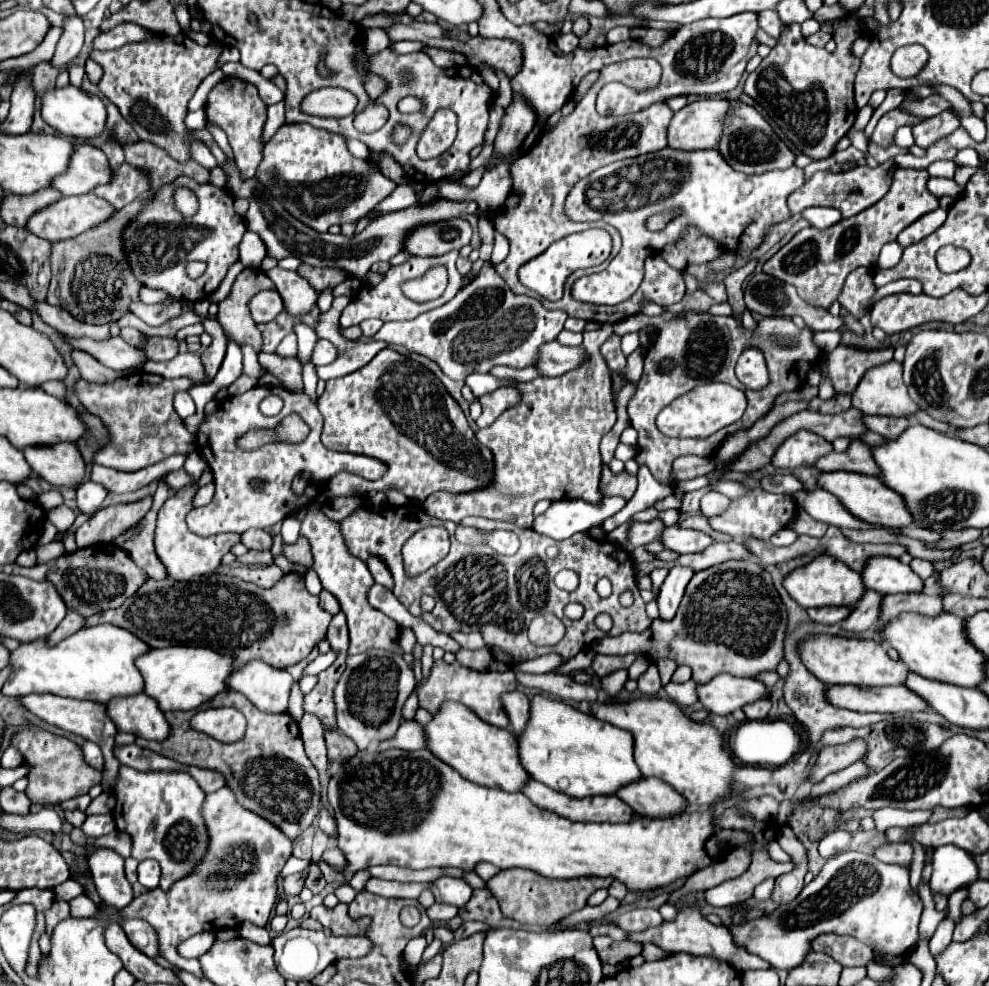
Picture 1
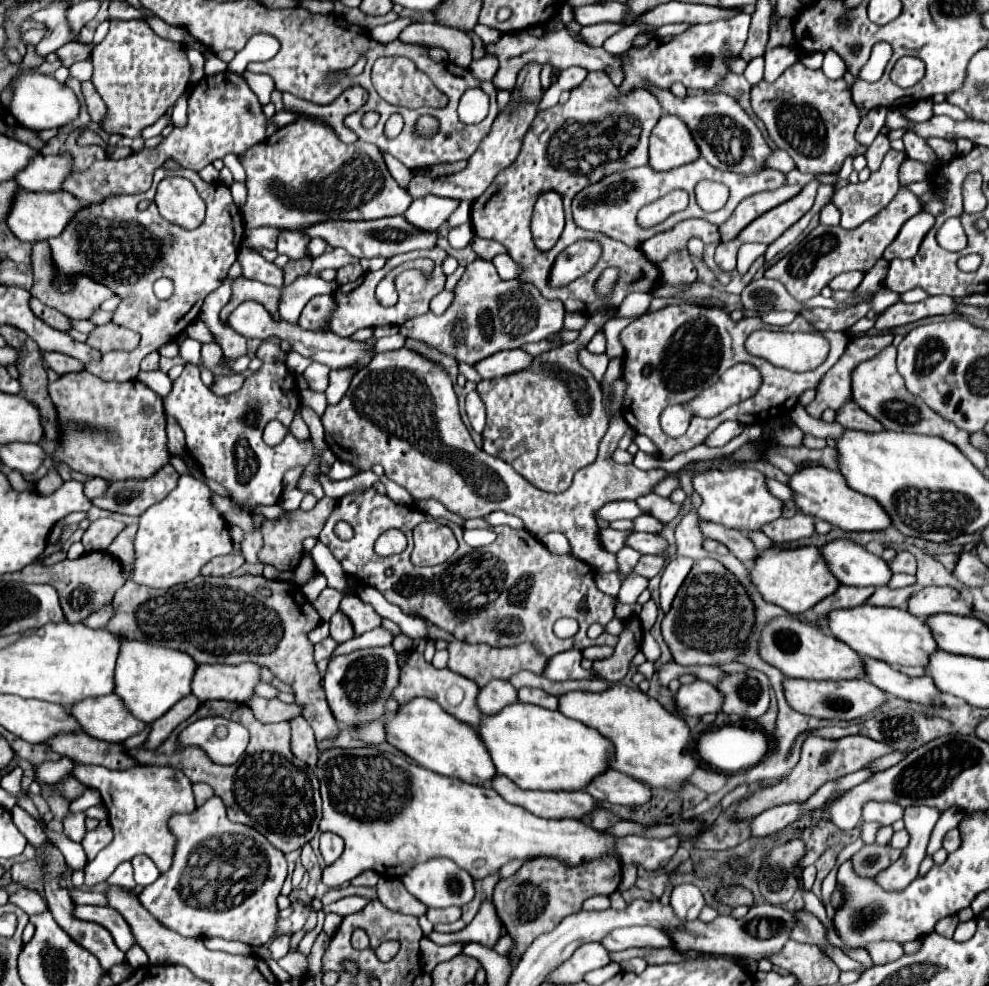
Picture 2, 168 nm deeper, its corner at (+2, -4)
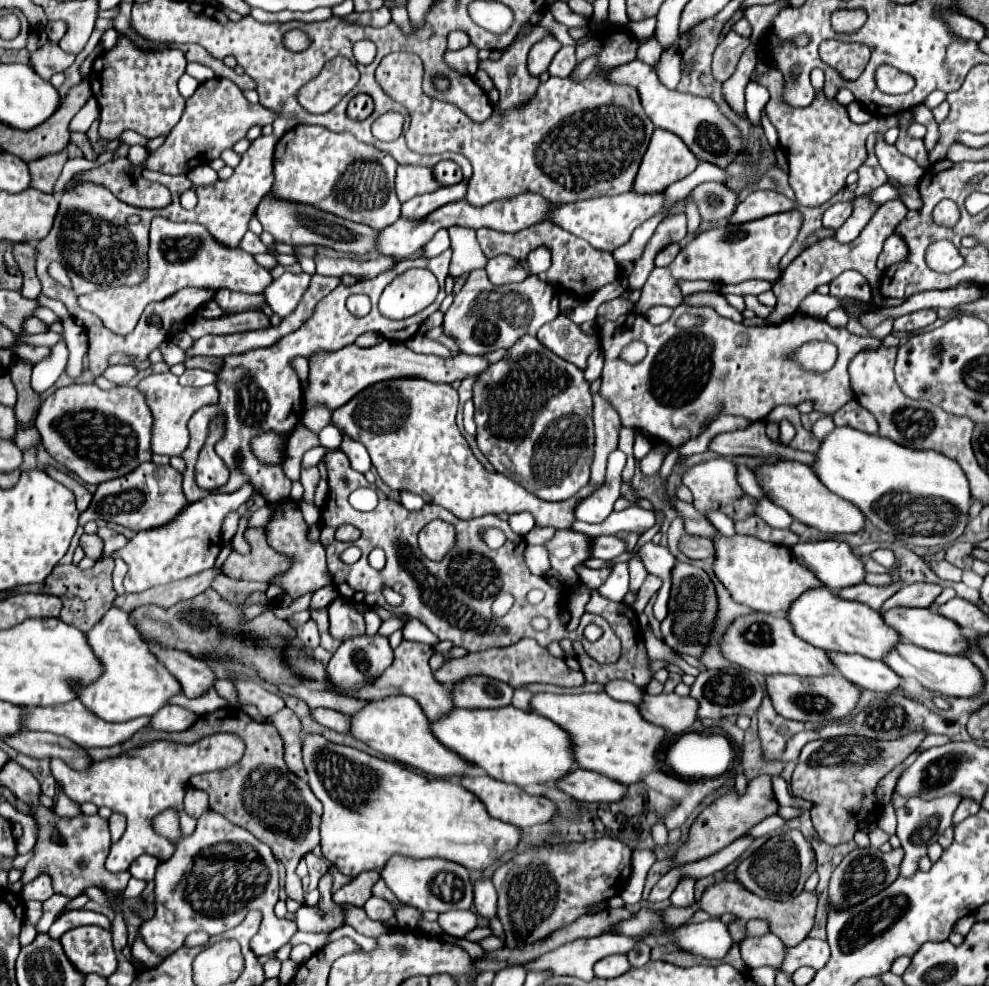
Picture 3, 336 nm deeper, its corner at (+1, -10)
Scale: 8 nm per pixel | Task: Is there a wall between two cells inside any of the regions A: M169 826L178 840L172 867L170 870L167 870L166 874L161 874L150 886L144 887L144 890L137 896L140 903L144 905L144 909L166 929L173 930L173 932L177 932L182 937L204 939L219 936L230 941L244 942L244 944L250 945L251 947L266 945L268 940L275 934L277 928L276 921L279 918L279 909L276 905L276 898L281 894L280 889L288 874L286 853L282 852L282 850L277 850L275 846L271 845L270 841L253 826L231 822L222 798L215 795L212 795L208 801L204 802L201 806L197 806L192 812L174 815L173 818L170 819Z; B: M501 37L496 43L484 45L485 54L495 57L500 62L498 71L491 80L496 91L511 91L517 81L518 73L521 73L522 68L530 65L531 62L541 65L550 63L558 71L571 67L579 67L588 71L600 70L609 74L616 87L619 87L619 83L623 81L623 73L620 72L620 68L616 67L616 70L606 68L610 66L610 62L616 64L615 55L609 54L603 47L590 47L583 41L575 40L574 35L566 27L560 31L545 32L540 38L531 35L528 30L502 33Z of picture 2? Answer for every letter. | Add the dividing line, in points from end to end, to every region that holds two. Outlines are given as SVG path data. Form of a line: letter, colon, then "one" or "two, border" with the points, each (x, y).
A: one
B: one

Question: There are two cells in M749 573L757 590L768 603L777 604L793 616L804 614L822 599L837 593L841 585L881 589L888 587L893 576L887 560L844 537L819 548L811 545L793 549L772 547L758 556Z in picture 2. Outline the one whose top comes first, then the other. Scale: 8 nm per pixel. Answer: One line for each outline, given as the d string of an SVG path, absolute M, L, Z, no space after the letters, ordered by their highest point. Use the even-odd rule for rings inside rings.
M841 537L837 540L834 539L828 544L826 543L826 545L819 547L819 549L822 551L830 571L841 582L841 585L871 589L888 587L893 576L893 570L890 568L889 562L883 560L880 556L876 556L876 554L872 554L866 547Z
M815 546L782 549L772 547L758 556L749 571L751 579L768 603L777 604L789 615L798 616L818 605L822 599L837 593L841 582L835 578L822 551Z

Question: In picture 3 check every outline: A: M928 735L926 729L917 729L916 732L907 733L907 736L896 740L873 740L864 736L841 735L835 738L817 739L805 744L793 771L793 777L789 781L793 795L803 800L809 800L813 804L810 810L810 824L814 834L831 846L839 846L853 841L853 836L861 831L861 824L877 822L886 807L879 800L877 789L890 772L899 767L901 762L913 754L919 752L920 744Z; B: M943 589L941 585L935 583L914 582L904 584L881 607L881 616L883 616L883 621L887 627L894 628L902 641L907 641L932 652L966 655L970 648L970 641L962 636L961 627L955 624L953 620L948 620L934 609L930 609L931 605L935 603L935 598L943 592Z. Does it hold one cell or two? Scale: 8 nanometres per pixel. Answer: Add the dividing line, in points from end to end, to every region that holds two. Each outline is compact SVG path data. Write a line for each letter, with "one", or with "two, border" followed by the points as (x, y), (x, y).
A: one
B: two, border (929, 608), (899, 605), (890, 607), (881, 613)

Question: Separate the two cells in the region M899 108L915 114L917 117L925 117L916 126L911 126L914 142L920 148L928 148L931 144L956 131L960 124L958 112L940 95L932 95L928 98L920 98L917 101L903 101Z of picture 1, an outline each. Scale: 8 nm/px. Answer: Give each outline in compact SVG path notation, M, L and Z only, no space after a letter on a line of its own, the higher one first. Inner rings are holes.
M940 95L920 98L917 101L903 101L903 104L899 106L899 108L911 112L911 114L915 114L917 117L933 117L943 111L952 112L957 118L960 116L960 114L952 108L951 102L948 102L948 100Z
M943 111L936 116L927 117L911 128L916 146L926 149L931 144L935 144L936 141L956 131L960 125L960 119L954 113Z

